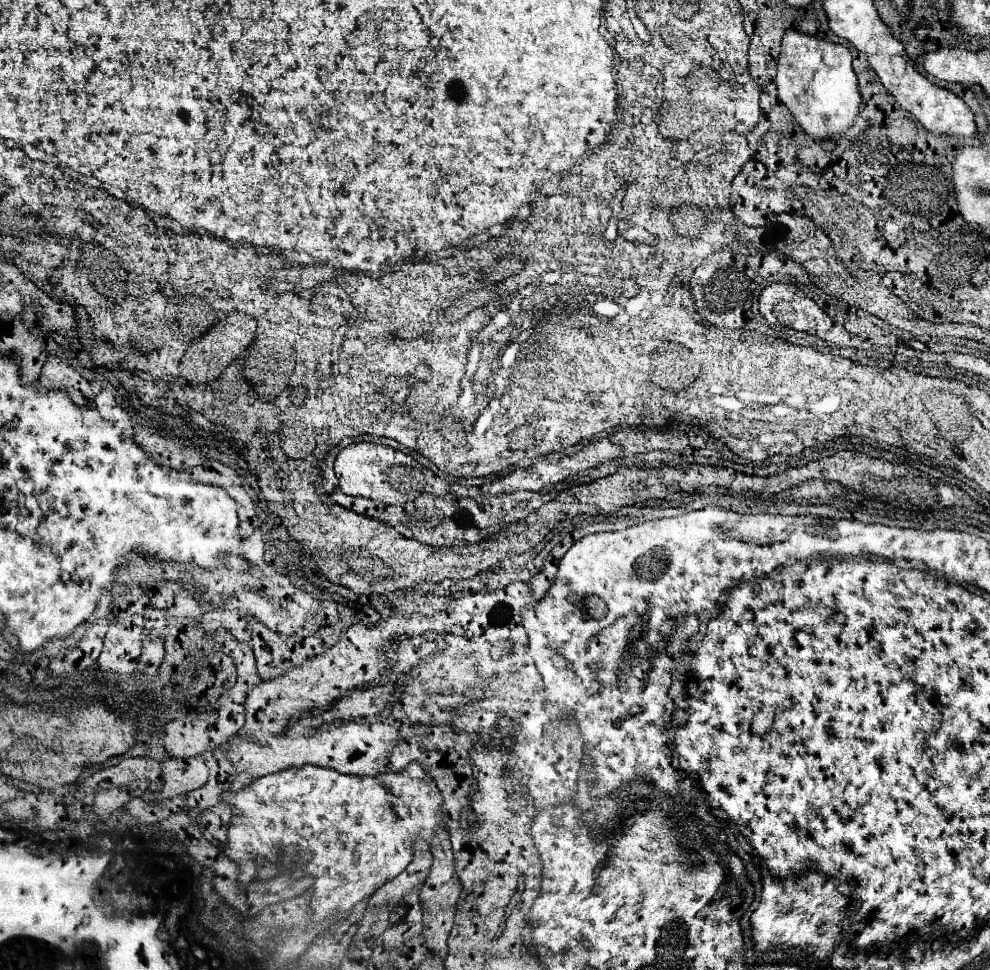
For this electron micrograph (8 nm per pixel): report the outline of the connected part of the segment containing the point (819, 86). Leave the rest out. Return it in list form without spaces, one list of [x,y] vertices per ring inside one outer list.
[[[786,31],[782,37],[782,51],[778,59],[778,97],[780,101],[790,109],[794,121],[802,127],[802,131],[814,139],[832,139],[834,135],[842,135],[848,131],[858,117],[860,111],[860,91],[858,91],[858,79],[852,69],[852,57],[850,51],[844,45],[822,41],[798,31]]]

